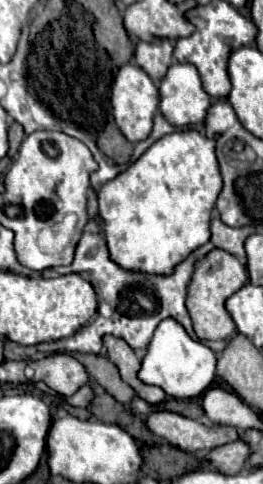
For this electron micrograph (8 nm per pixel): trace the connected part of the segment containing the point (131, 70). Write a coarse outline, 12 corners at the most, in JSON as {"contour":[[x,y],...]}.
{"contour":[[125,64],[111,106],[129,142],[151,134],[161,94],[137,64]]}

